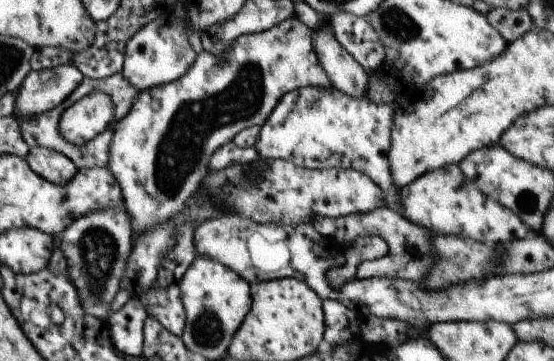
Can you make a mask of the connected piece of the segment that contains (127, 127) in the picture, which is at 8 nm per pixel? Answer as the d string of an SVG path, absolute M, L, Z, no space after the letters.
M292 17L262 33L238 37L230 47L226 47L222 57L202 50L202 53L196 56L194 65L180 79L141 91L132 109L120 121L114 121L112 99L100 91L88 93L86 97L62 112L59 129L71 144L81 145L94 135L101 135L106 130L113 131L107 168L123 190L126 213L134 229L132 241L136 241L144 231L182 213L188 200L196 194L202 186L202 181L210 173L209 161L212 154L223 145L232 142L243 129L252 126L260 128L264 125L274 107L278 105L278 101L286 93L303 87L333 88L314 51L312 34L312 28L298 18Z

